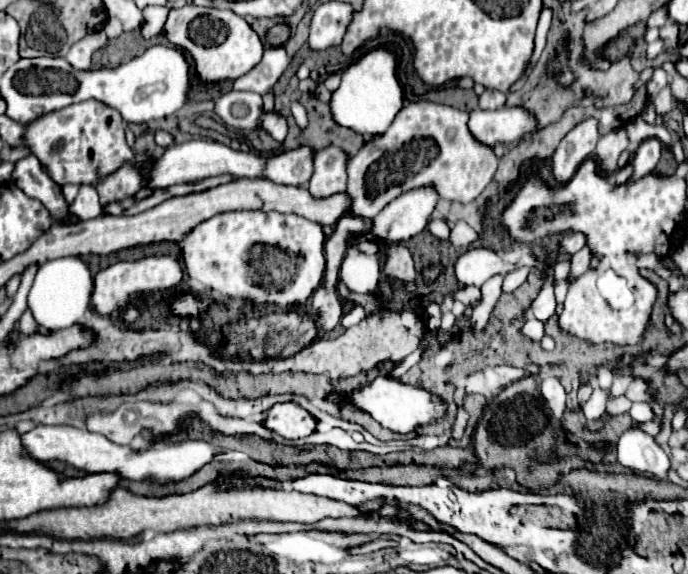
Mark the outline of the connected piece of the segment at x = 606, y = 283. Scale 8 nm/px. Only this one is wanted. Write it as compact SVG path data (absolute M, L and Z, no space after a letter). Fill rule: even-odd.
M603 257L595 271L583 273L569 289L565 299L565 309L559 315L559 325L585 339L589 343L615 343L615 345L635 345L641 341L641 333L647 325L657 289L653 283L643 279L635 267L635 257ZM629 277L627 285L617 283L617 279Z

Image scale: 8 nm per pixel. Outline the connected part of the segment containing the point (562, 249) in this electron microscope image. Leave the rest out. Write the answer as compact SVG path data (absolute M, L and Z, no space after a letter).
M569 235L559 243L559 255L575 255L579 249L583 249L585 237L583 235Z

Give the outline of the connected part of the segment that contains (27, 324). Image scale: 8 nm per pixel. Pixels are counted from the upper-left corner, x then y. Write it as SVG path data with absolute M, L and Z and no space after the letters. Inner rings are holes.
M27 309L27 311L21 315L21 319L19 319L19 329L21 329L21 333L29 335L29 333L35 333L35 331L37 331L35 327L37 327L37 323L35 323L31 311Z

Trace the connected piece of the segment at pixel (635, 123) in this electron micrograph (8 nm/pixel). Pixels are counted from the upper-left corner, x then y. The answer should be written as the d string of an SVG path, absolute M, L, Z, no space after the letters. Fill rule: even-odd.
M635 117L633 121L627 123L627 133L637 143L641 143L641 139L657 137L661 143L665 143L667 147L671 147L671 135L669 135L667 127L663 127L663 125L647 125L641 117Z

